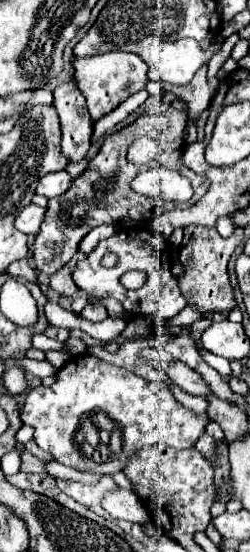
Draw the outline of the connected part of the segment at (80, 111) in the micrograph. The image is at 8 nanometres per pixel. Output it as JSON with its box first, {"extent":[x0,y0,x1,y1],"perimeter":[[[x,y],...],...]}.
{"extent":[53,82,93,162],"perimeter":[[[63,82],[53,90],[55,110],[61,122],[61,150],[71,162],[81,162],[89,148],[93,136],[93,120],[85,108],[85,98],[77,90],[77,84]]]}

